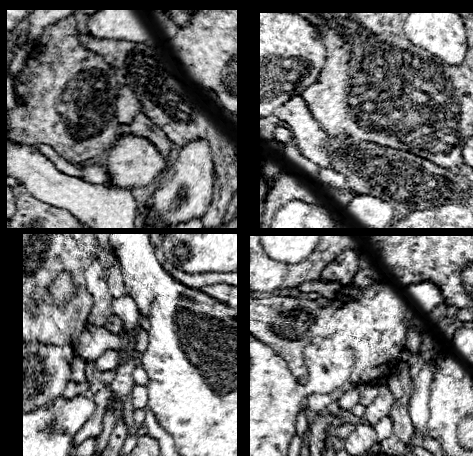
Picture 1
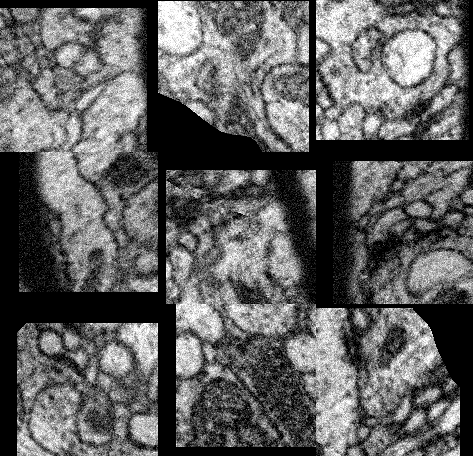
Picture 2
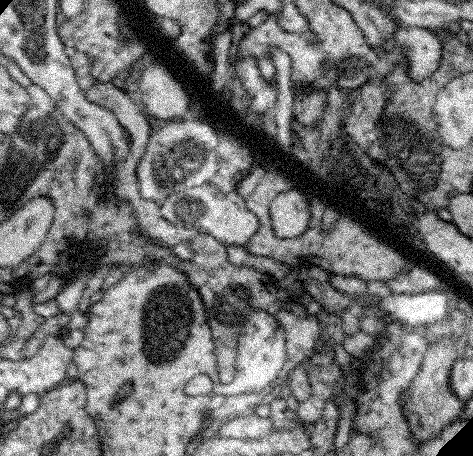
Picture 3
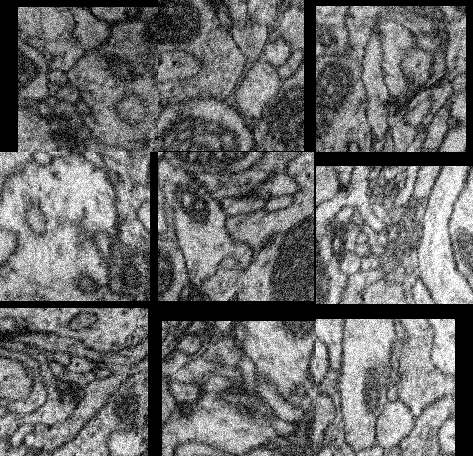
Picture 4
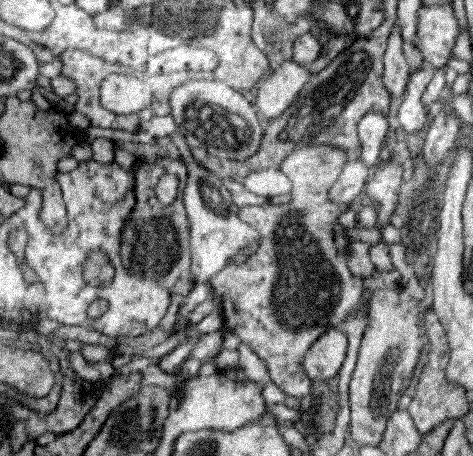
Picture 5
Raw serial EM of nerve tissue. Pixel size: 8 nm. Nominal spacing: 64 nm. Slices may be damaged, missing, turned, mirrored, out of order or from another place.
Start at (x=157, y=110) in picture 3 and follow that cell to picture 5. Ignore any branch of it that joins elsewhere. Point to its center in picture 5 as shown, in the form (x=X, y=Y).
(x=277, y=93)

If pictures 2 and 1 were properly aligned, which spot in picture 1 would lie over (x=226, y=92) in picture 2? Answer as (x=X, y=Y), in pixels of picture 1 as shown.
(x=357, y=17)

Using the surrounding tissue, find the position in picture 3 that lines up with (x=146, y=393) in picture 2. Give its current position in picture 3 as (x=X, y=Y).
(x=425, y=353)

